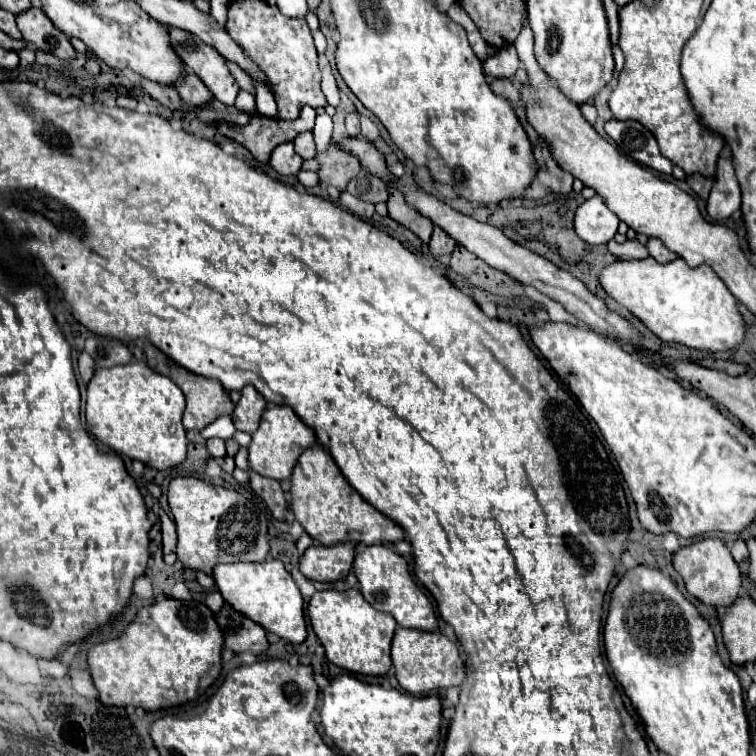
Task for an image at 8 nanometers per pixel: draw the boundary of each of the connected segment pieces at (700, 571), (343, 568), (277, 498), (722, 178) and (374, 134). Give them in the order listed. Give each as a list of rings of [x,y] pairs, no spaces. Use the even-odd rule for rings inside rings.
[[[703,539],[687,547],[681,547],[673,555],[673,567],[683,577],[687,591],[697,599],[701,599],[705,605],[725,609],[727,605],[733,603],[733,599],[741,591],[741,573],[737,561],[733,559],[731,551],[725,547],[721,539]]]
[[[339,543],[333,547],[311,545],[301,561],[299,569],[313,581],[337,581],[343,579],[353,567],[355,549],[351,543]]]
[[[251,473],[251,489],[267,503],[275,519],[283,519],[283,513],[287,509],[287,501],[283,495],[281,485],[275,479],[261,477],[257,473]]]
[[[719,159],[715,185],[707,199],[707,207],[709,217],[715,221],[731,217],[741,207],[741,191],[731,159]]]
[[[361,117],[361,133],[363,133],[363,137],[365,137],[367,141],[375,141],[375,139],[379,137],[377,125],[375,125],[371,119],[367,119],[367,117]]]

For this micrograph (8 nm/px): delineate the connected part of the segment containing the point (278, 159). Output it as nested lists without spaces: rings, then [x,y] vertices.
[[[291,141],[277,145],[269,159],[269,165],[281,175],[297,175],[301,169],[301,163],[303,163],[303,159],[295,153]]]

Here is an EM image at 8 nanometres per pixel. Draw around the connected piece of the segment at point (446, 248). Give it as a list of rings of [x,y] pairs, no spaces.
[[[435,227],[431,241],[429,241],[429,249],[433,255],[451,255],[453,249],[457,247],[457,241],[453,237],[449,237],[443,229]]]

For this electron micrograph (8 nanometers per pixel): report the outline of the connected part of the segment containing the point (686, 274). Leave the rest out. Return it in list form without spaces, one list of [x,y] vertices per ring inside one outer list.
[[[653,257],[617,261],[601,271],[599,281],[617,303],[639,317],[661,341],[711,353],[731,351],[745,341],[739,303],[709,265],[689,267],[681,257],[669,263],[657,263]]]

